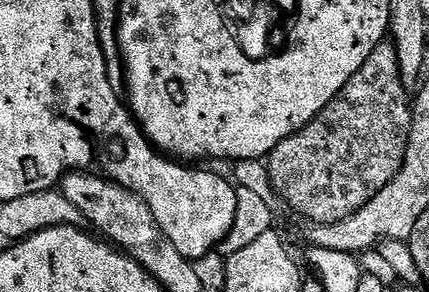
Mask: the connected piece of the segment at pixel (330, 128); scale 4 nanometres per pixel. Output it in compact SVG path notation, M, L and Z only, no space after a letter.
M384 42L365 58L365 66L349 78L349 82L297 134L285 138L266 157L267 173L271 179L271 185L276 197L284 200L299 216L304 216L311 224L328 224L337 222L341 218L349 218L365 202L372 200L401 170L405 162L405 150L409 146L409 134L411 133L412 97L401 78L401 69L398 66L397 50L391 42Z

